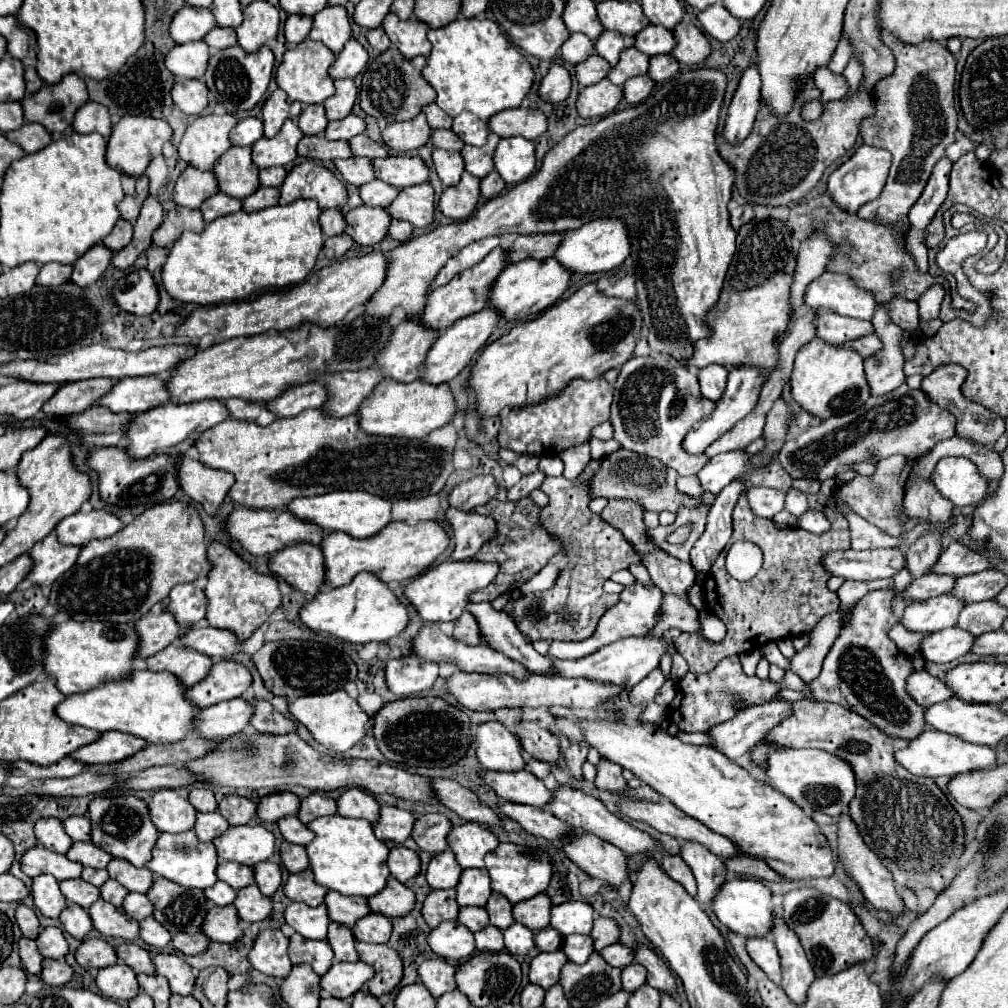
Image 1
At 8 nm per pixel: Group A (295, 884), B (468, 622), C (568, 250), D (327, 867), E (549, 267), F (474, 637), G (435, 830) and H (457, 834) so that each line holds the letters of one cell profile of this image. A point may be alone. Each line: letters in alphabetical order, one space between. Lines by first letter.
A
B F
C
D
E
G
H

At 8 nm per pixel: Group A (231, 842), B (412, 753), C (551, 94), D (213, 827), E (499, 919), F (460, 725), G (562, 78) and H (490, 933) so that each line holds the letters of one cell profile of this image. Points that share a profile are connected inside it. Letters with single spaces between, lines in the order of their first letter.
A
B F
C G
D
E
H

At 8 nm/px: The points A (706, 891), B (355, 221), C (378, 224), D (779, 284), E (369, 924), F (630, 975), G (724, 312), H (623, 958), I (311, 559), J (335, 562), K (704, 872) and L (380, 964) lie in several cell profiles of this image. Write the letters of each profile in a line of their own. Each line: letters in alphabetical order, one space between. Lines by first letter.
A K
B C
D G
E
F
H
I
J
L

